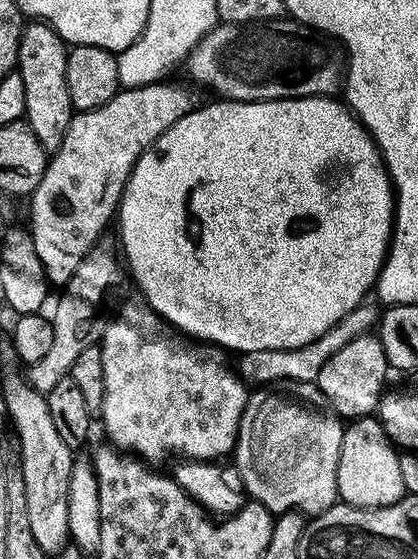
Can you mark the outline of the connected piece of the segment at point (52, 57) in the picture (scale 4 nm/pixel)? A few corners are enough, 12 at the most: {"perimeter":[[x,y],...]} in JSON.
{"perimeter":[[30,20],[18,41],[25,121],[48,152],[75,116],[67,43]]}

